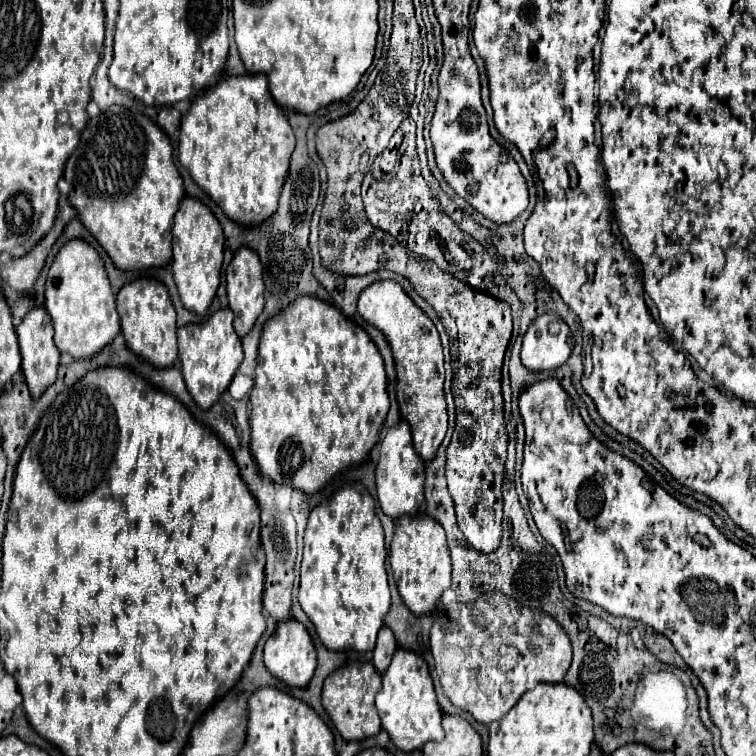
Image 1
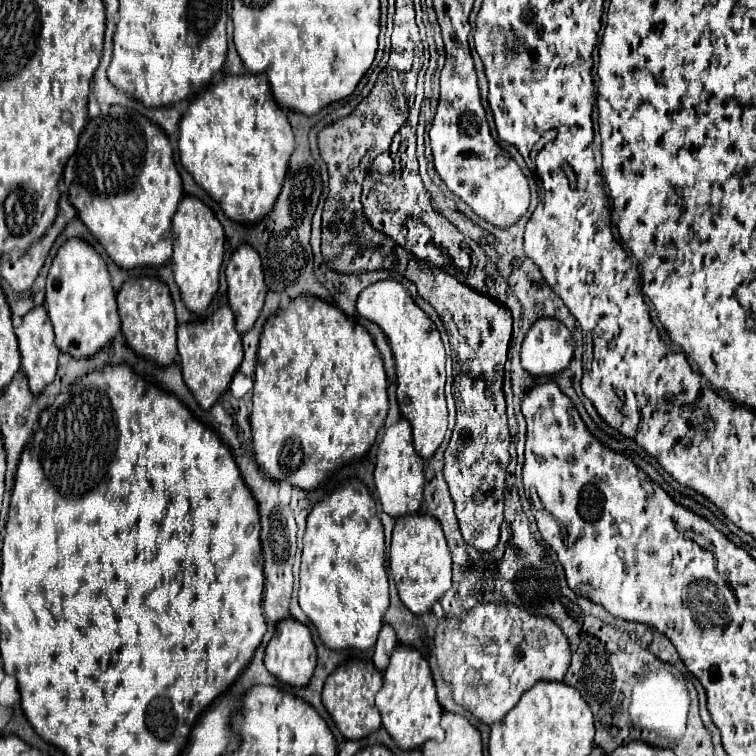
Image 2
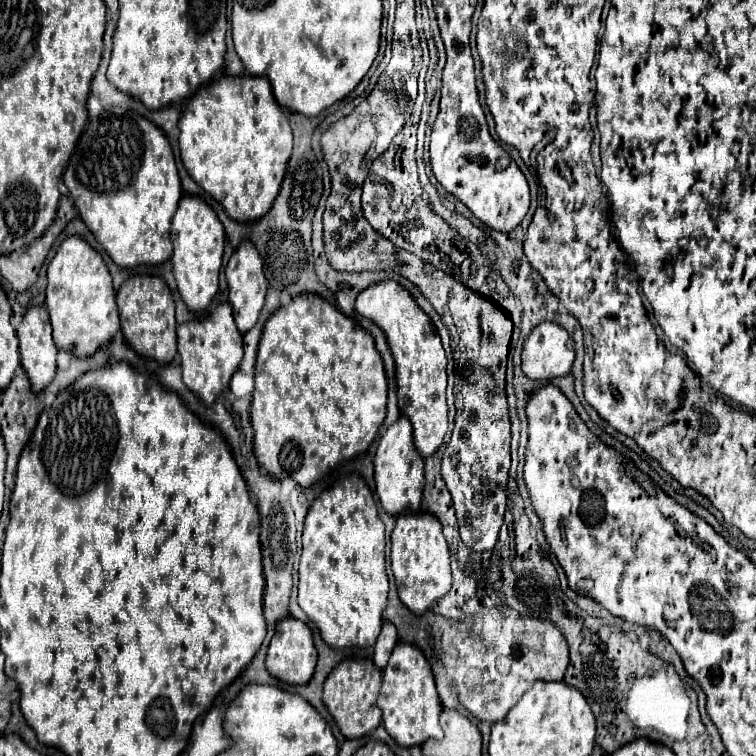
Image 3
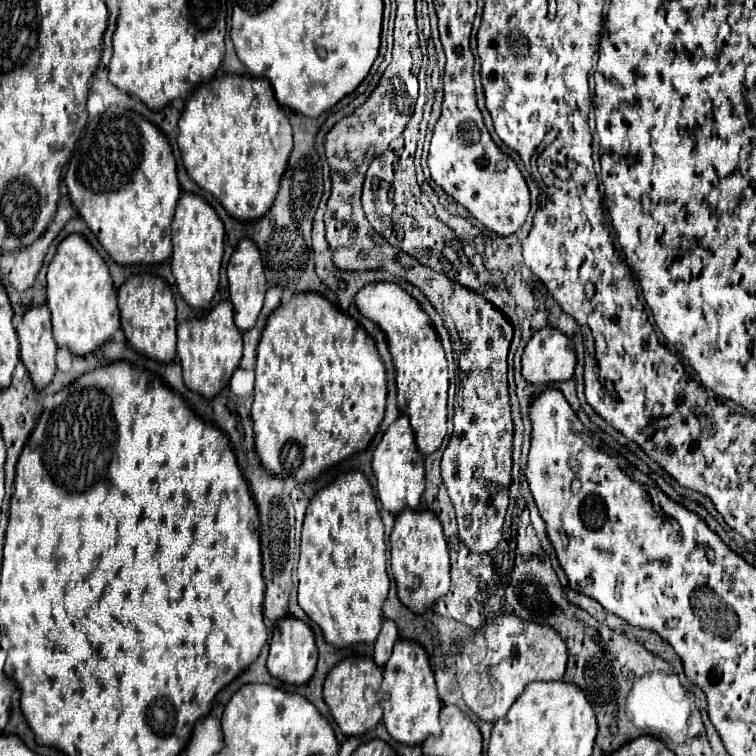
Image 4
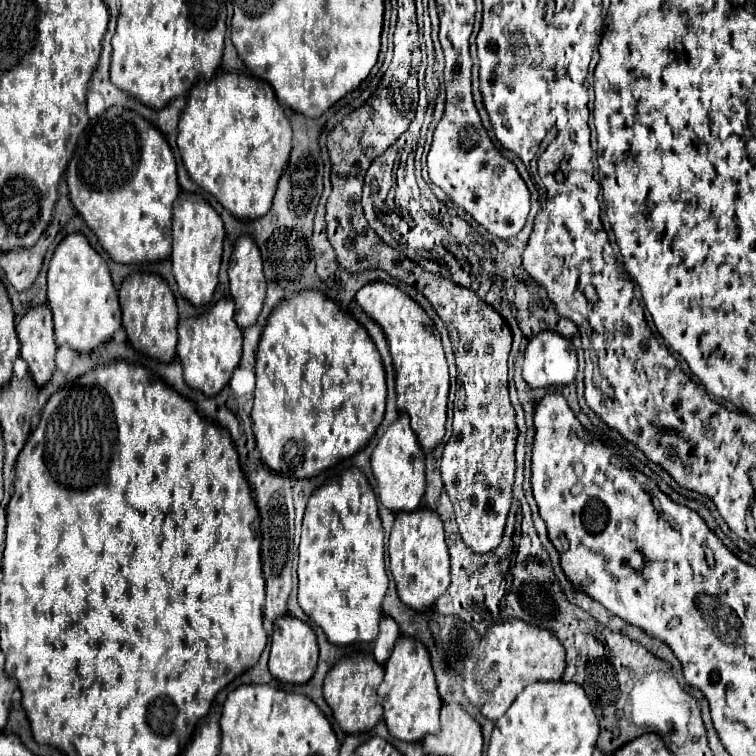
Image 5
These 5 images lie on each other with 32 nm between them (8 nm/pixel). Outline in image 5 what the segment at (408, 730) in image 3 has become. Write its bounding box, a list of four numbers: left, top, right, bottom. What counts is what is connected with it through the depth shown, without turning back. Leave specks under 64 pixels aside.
[378,638,442,742]

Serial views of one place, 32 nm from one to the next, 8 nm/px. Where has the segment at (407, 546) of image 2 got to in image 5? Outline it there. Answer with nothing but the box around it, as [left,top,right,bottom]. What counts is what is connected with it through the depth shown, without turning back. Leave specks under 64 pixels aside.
[390,508,450,612]

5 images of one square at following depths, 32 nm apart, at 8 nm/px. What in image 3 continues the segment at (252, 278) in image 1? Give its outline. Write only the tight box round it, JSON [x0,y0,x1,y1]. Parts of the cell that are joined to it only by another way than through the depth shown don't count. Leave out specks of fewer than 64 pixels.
[226,240,268,334]

